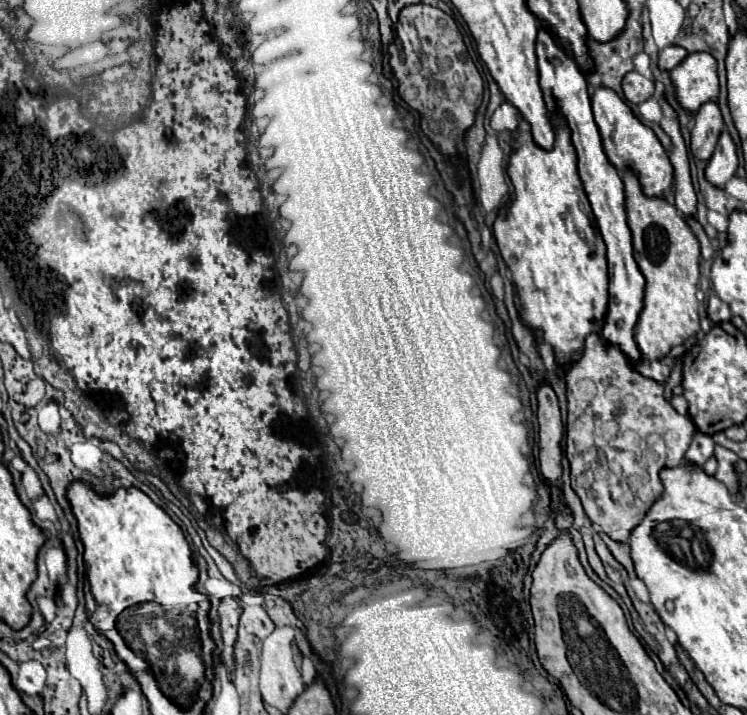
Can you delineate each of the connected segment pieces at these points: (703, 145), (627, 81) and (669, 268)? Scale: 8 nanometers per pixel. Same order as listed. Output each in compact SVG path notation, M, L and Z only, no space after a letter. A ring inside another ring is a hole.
M704 103L694 117L696 125L690 131L690 151L696 159L708 161L718 143L718 135L724 127L724 121L716 103Z
M630 71L622 79L622 89L624 89L624 97L630 103L642 103L648 97L652 97L654 81L644 77L644 75L640 75L640 73L636 73L636 71Z
M632 169L622 173L626 189L626 213L628 227L632 231L634 259L646 279L644 305L634 327L634 339L640 353L648 359L660 359L670 353L672 347L682 345L686 339L700 331L698 321L698 261L700 243L692 233L686 219L678 209L662 197L648 197L642 193L640 177Z

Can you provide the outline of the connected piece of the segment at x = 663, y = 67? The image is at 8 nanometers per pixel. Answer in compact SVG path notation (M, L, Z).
M670 45L670 47L662 49L662 51L660 51L660 59L658 59L660 71L670 71L670 69L674 69L680 61L684 61L686 55L688 55L688 51L682 49L682 47L676 47L676 45Z

